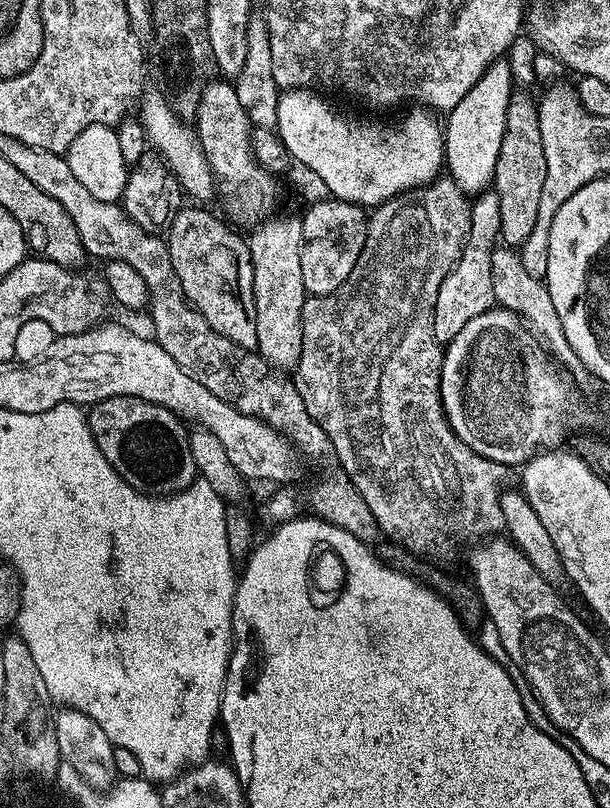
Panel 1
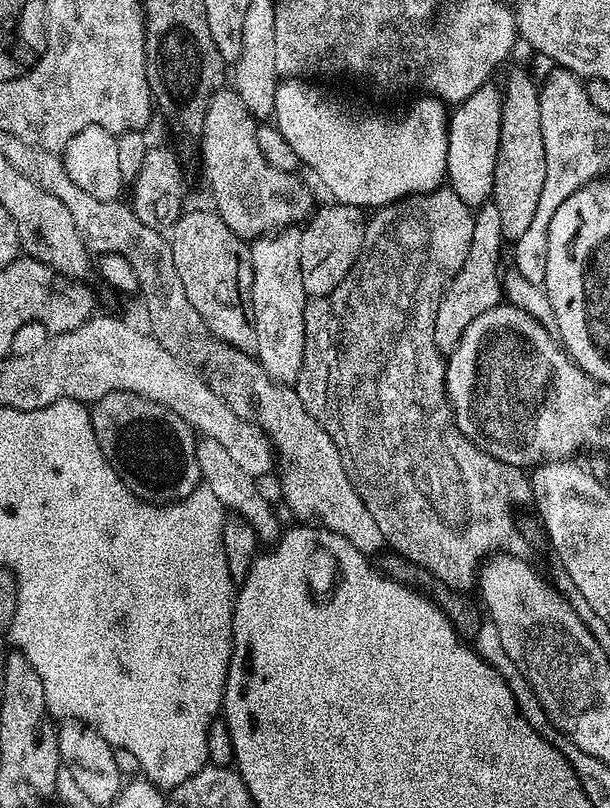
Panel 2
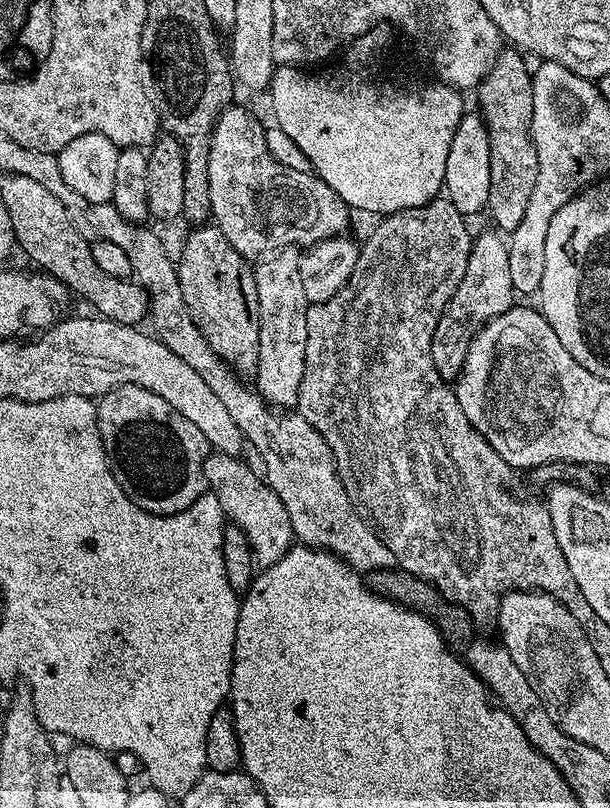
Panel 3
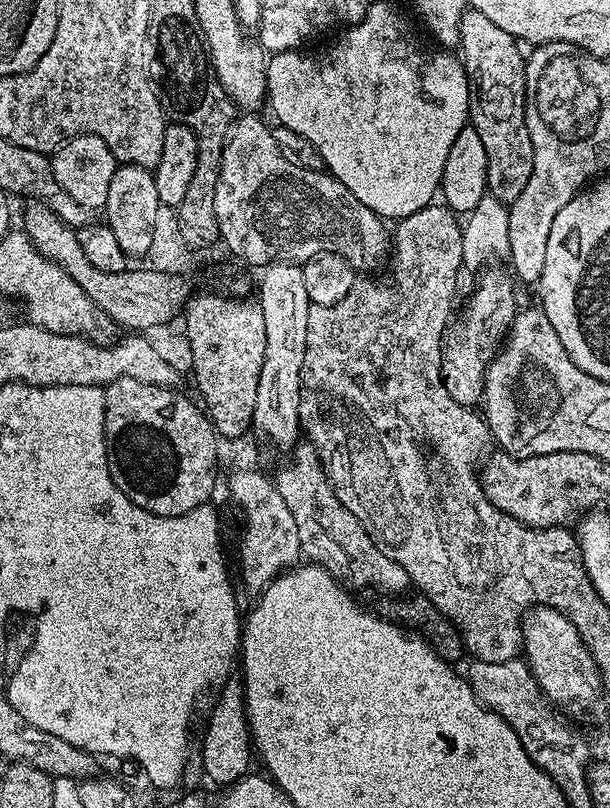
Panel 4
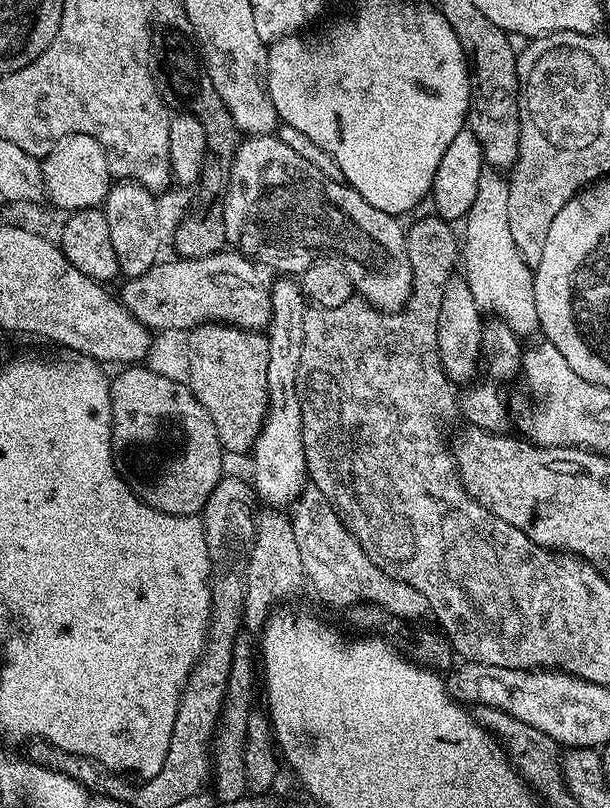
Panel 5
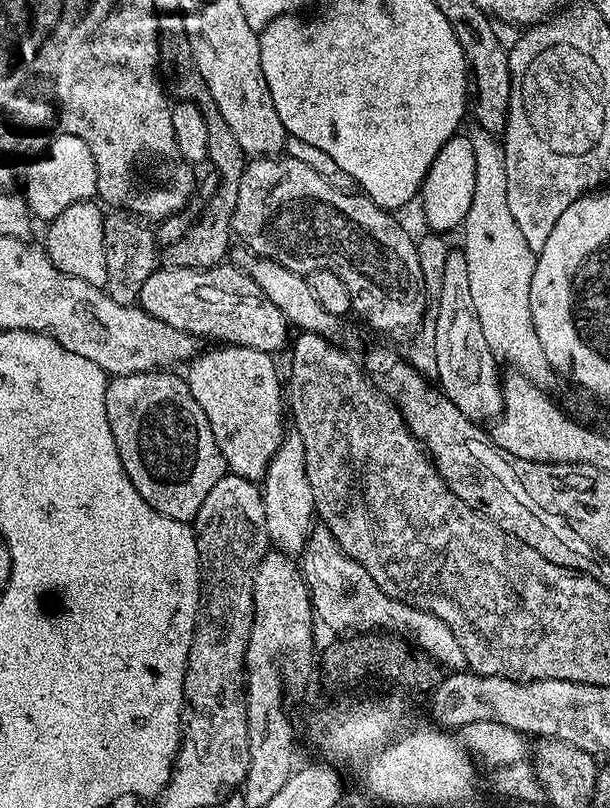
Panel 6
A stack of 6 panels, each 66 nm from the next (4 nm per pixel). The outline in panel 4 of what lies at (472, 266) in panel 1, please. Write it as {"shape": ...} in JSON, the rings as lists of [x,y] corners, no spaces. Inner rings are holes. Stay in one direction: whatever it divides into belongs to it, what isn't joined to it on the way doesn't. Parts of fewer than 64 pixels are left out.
{"shape":[[[491,268],[479,273],[480,285],[473,290],[460,321],[456,325],[453,323],[445,331],[440,346],[440,377],[444,379],[450,398],[465,406],[475,405],[475,400],[477,403],[483,397],[484,371],[490,359],[488,344],[499,345],[507,337],[508,329],[518,311],[511,277],[506,272],[504,274]]]}

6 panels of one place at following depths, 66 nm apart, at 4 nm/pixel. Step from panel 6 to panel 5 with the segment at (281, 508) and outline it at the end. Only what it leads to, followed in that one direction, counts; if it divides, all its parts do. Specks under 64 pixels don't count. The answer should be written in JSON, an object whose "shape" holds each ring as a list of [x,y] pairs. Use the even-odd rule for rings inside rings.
{"shape":[[[280,278],[271,285],[272,320],[266,327],[270,362],[266,365],[266,390],[268,409],[264,425],[256,443],[250,449],[252,476],[250,483],[255,495],[265,500],[265,505],[284,510],[296,503],[300,493],[309,483],[306,450],[302,442],[302,406],[296,389],[296,371],[302,358],[304,341],[304,314],[306,297],[303,287],[292,278]]]}

